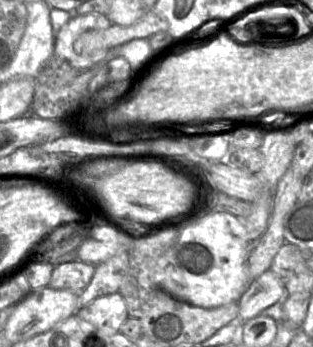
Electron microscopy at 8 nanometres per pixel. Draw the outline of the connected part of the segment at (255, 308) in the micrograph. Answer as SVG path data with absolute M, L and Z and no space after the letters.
M268 269L250 281L248 288L239 299L237 320L243 324L278 301L284 302L288 297L289 293L283 279Z

